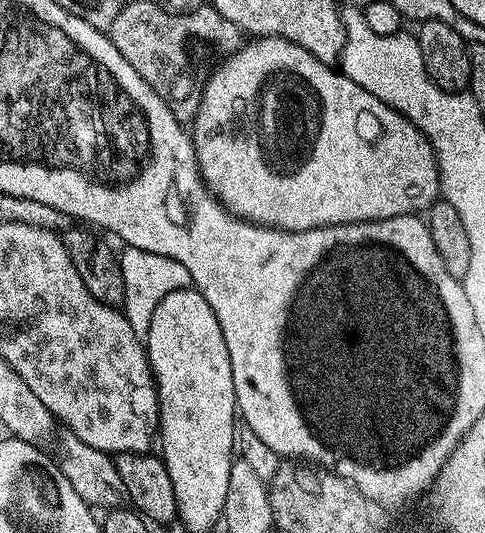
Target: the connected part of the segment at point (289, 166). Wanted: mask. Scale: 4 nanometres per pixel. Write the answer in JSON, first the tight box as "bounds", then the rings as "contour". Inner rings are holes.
{"bounds":[192,38,439,230],"contour":[[[259,38],[247,41],[234,54],[228,54],[217,66],[206,82],[200,100],[198,117],[192,123],[194,151],[198,161],[198,171],[202,180],[216,197],[224,209],[243,222],[252,222],[256,226],[271,226],[274,230],[311,230],[321,226],[339,226],[353,222],[375,222],[392,216],[418,214],[429,211],[439,201],[438,161],[434,155],[432,144],[414,127],[404,115],[387,109],[380,99],[358,86],[348,75],[331,68],[327,63],[310,58],[300,44],[290,44],[283,38]]]}

